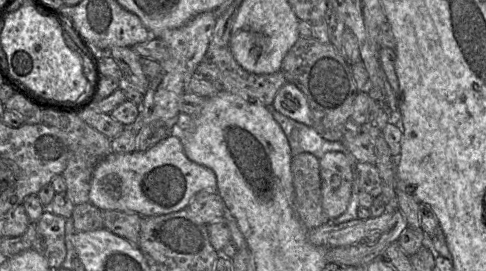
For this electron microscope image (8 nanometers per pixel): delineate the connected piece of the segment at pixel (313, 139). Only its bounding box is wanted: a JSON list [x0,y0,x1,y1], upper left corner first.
[267,104,358,178]

